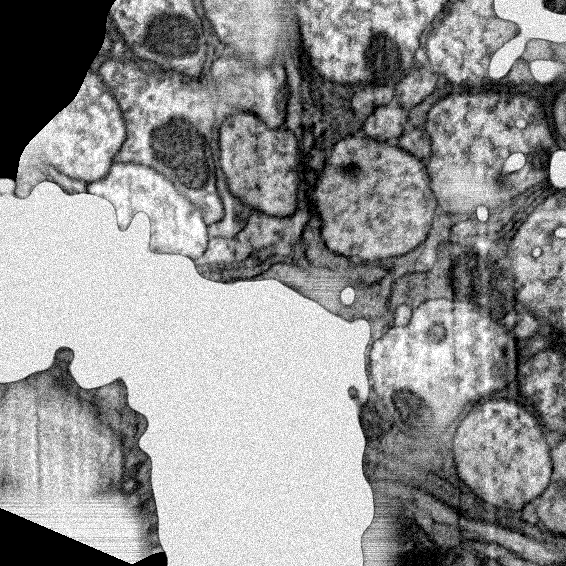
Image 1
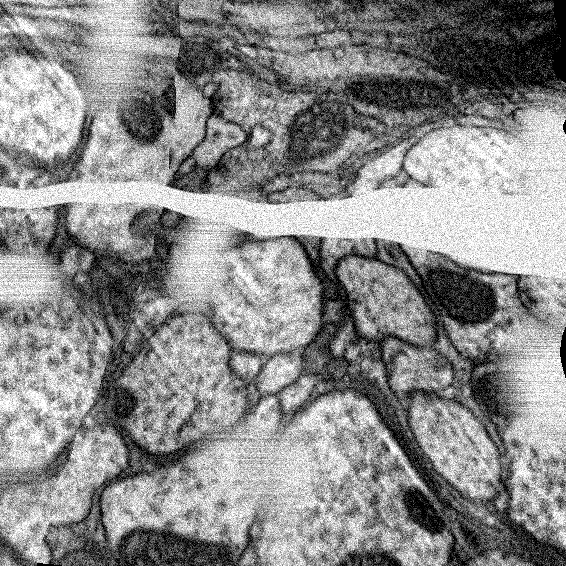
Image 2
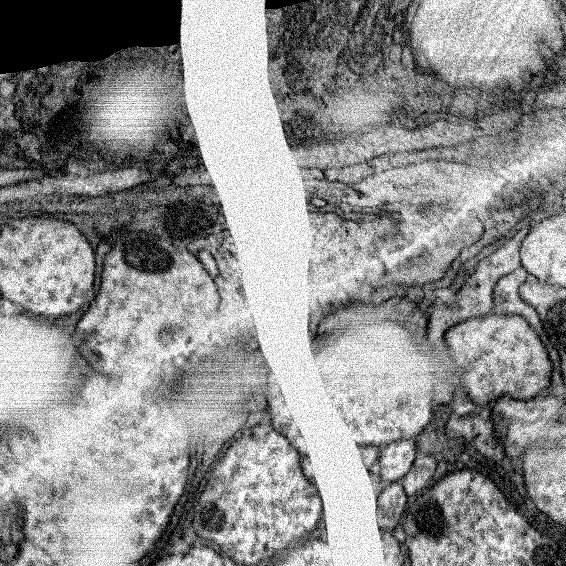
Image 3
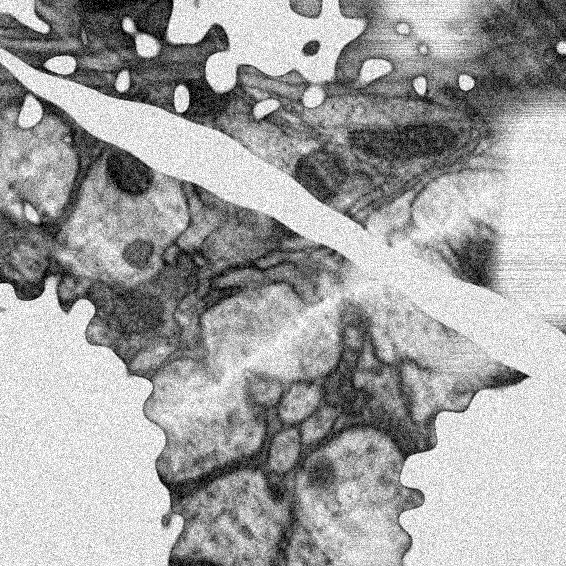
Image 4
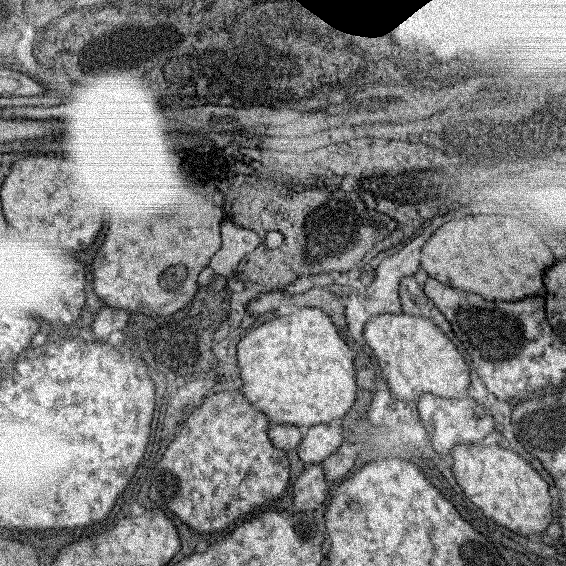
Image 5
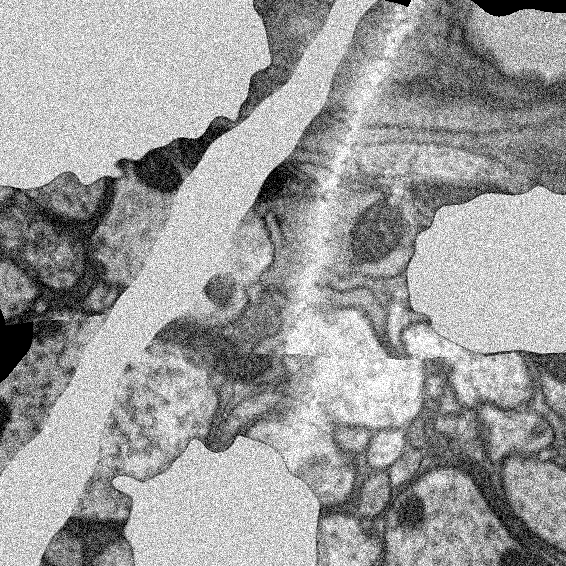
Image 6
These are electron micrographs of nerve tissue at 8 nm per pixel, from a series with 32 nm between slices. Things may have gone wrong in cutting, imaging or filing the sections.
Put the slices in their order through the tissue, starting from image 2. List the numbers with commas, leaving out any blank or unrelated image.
2, 5, 4, 6, 3, 1

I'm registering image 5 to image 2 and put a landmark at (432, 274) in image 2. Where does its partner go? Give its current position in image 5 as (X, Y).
(460, 315)

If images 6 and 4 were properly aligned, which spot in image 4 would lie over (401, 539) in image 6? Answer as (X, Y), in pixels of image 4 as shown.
(310, 501)

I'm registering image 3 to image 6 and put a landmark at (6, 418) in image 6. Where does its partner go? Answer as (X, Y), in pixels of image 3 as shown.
(24, 510)

